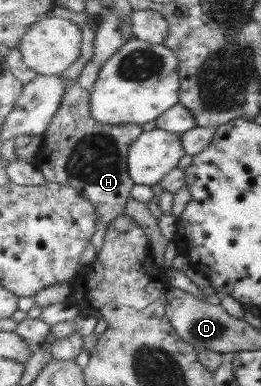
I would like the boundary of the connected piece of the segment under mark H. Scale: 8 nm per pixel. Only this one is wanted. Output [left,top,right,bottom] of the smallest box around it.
[35,23,149,252]

